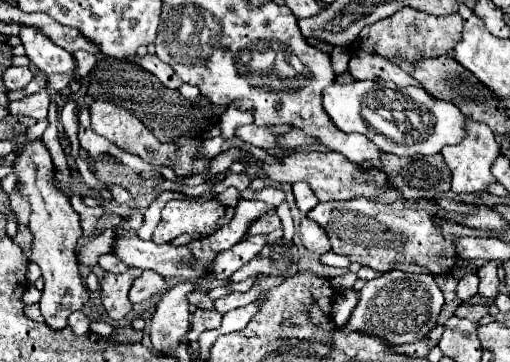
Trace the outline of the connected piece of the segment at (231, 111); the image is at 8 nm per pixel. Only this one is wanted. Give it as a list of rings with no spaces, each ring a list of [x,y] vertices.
[[[230,106],[220,118],[222,136],[224,138],[234,138],[234,128],[238,124],[252,124],[252,114],[250,112],[240,112],[236,106]]]

